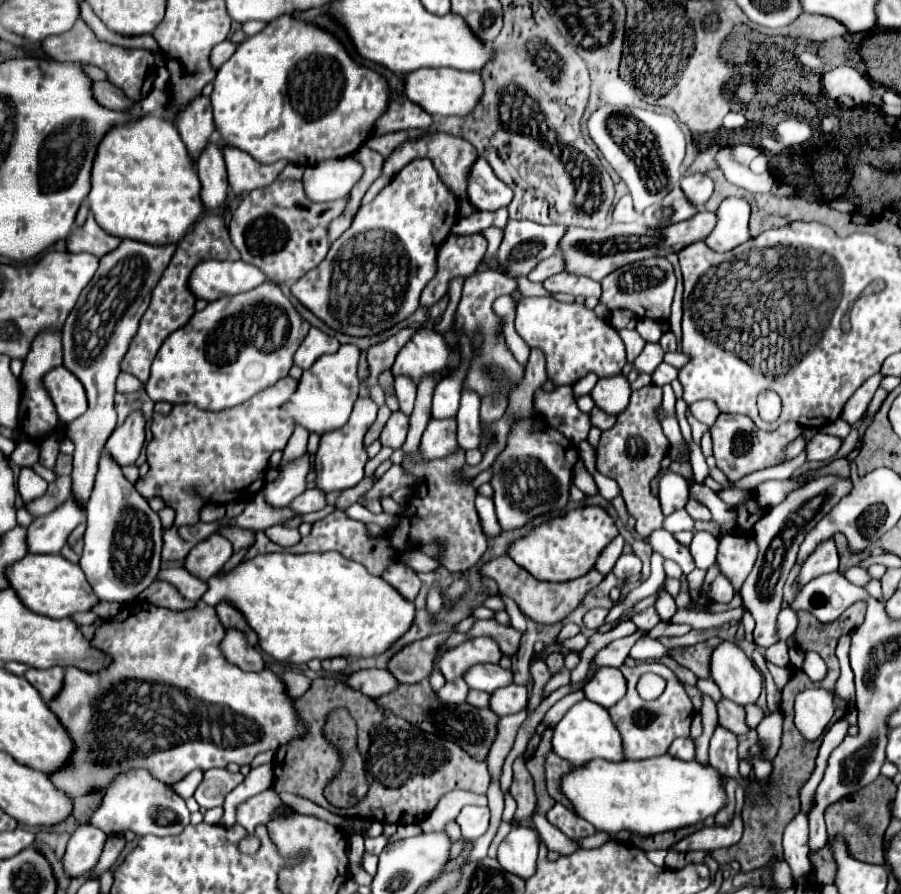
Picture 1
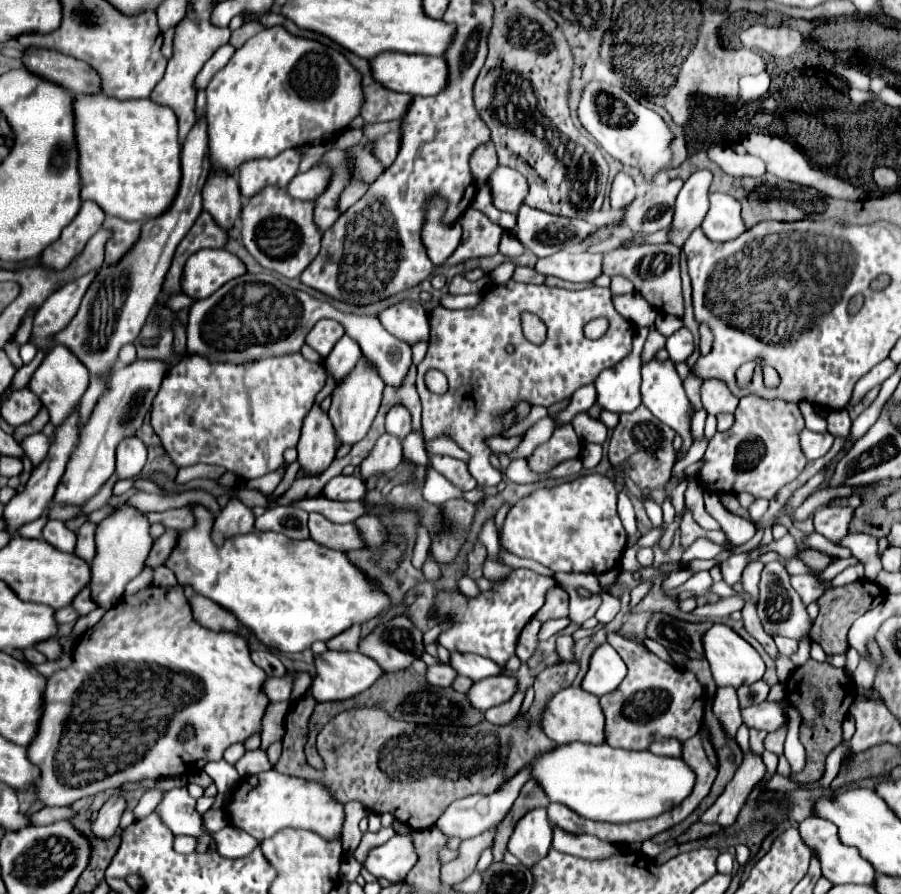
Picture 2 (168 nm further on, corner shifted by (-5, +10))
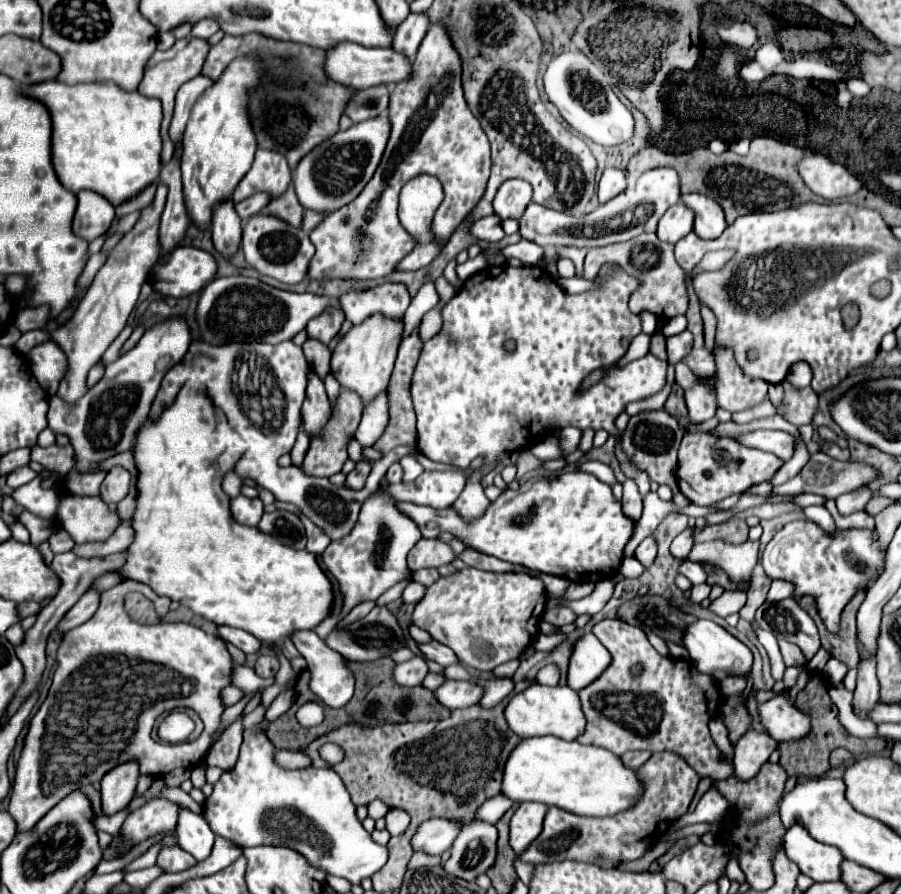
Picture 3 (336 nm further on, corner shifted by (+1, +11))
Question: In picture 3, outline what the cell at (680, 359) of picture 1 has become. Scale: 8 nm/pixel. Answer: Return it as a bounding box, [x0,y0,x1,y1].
[702,306,716,348]

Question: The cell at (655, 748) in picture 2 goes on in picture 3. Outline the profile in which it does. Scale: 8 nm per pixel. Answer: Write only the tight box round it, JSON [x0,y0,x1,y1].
[620,752,650,770]

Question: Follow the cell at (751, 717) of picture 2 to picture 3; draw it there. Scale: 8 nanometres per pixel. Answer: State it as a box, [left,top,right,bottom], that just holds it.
[758,696,810,742]

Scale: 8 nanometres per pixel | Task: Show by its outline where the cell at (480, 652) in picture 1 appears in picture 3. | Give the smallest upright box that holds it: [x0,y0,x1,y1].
[412,568,546,672]

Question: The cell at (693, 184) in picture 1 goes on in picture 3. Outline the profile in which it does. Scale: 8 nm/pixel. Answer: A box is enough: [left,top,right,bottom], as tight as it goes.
[658,202,694,244]

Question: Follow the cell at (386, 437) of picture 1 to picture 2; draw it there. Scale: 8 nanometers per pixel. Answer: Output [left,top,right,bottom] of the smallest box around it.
[362,433,402,479]

